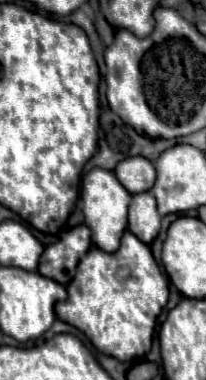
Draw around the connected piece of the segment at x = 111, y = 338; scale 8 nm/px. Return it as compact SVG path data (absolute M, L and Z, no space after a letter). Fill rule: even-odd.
M124 231L118 251L106 253L92 247L80 261L80 267L66 289L68 299L56 303L58 319L80 329L98 351L110 357L120 361L144 359L152 347L158 315L168 301L168 281L146 243L136 239L130 231ZM120 267L130 267L132 271L126 283L120 283L114 277Z

